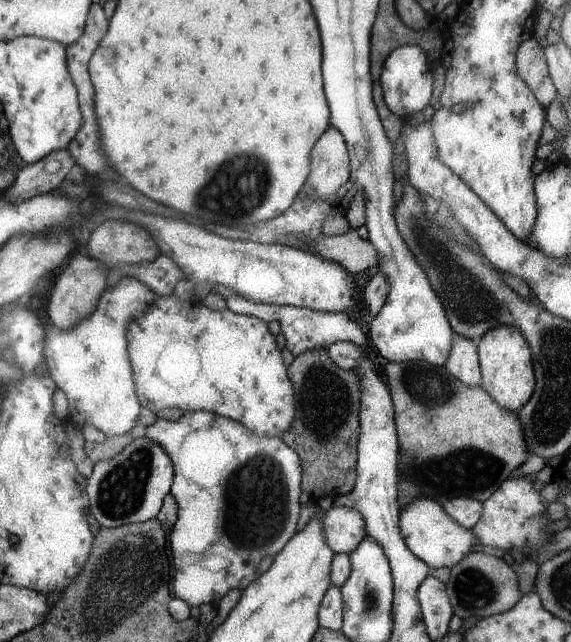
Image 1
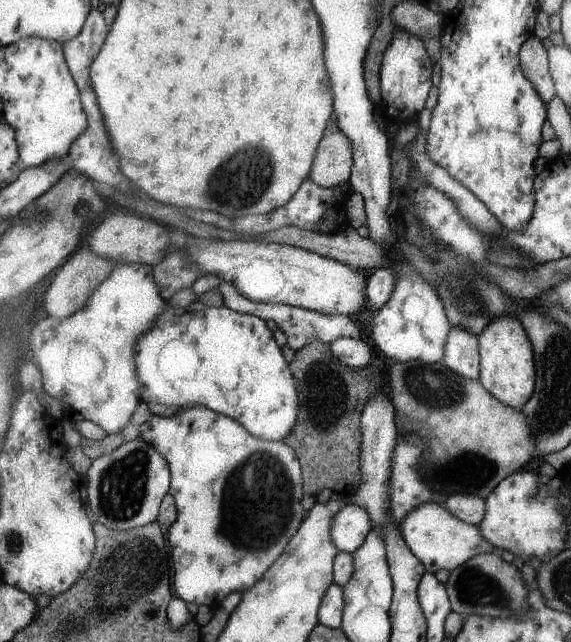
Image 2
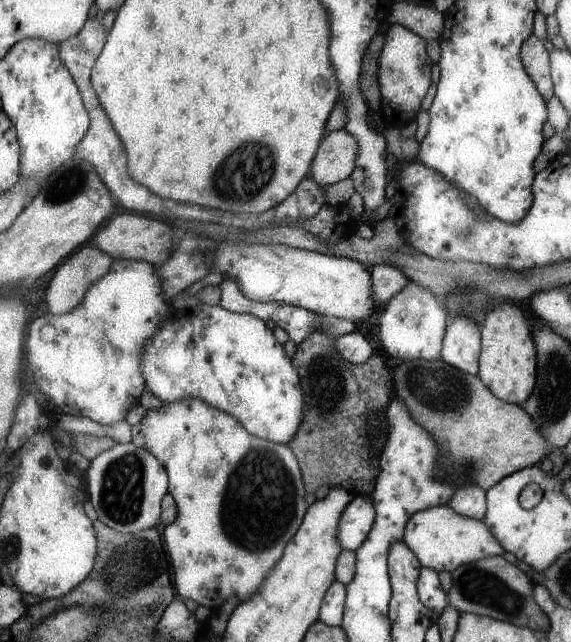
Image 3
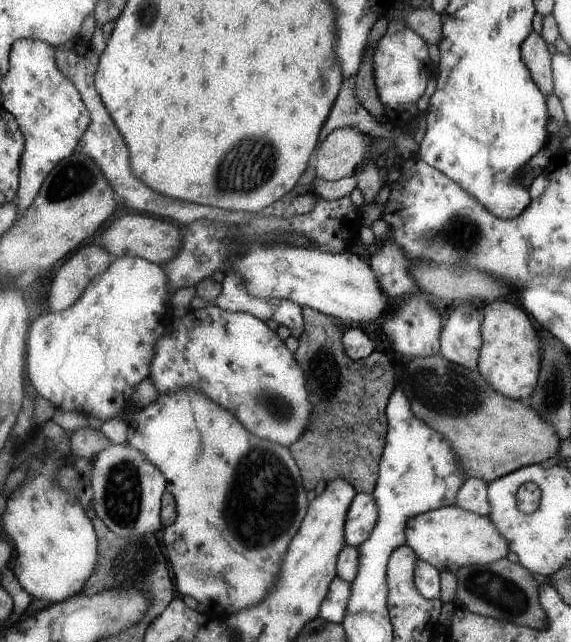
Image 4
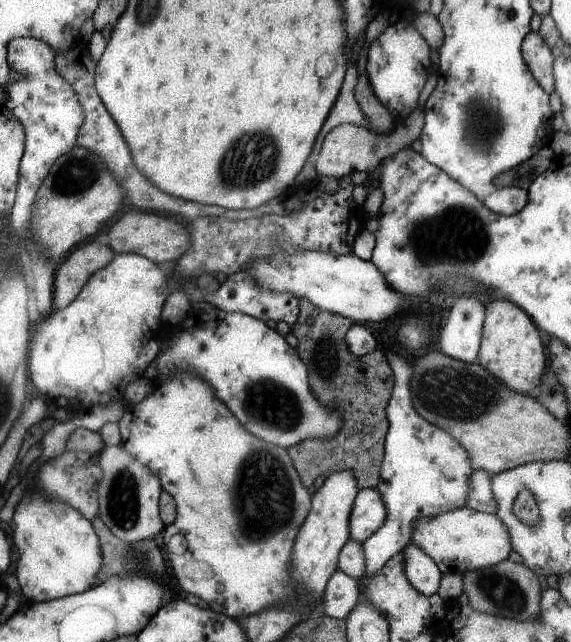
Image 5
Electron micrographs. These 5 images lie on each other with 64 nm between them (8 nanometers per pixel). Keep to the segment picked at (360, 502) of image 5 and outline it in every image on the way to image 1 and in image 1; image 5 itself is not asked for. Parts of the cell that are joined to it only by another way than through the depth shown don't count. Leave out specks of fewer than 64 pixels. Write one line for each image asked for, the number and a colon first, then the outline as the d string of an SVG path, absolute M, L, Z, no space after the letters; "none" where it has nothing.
1: M331 506L321 520L325 542L335 554L351 554L367 536L365 520L359 514L359 510Z
2: M345 504L331 518L331 540L339 552L353 554L371 532L371 520L365 508L357 504Z
3: M353 496L353 500L339 514L335 538L341 550L355 552L367 538L375 522L375 508L369 496Z
4: M355 494L343 520L343 544L359 548L377 522L377 506L373 494Z

